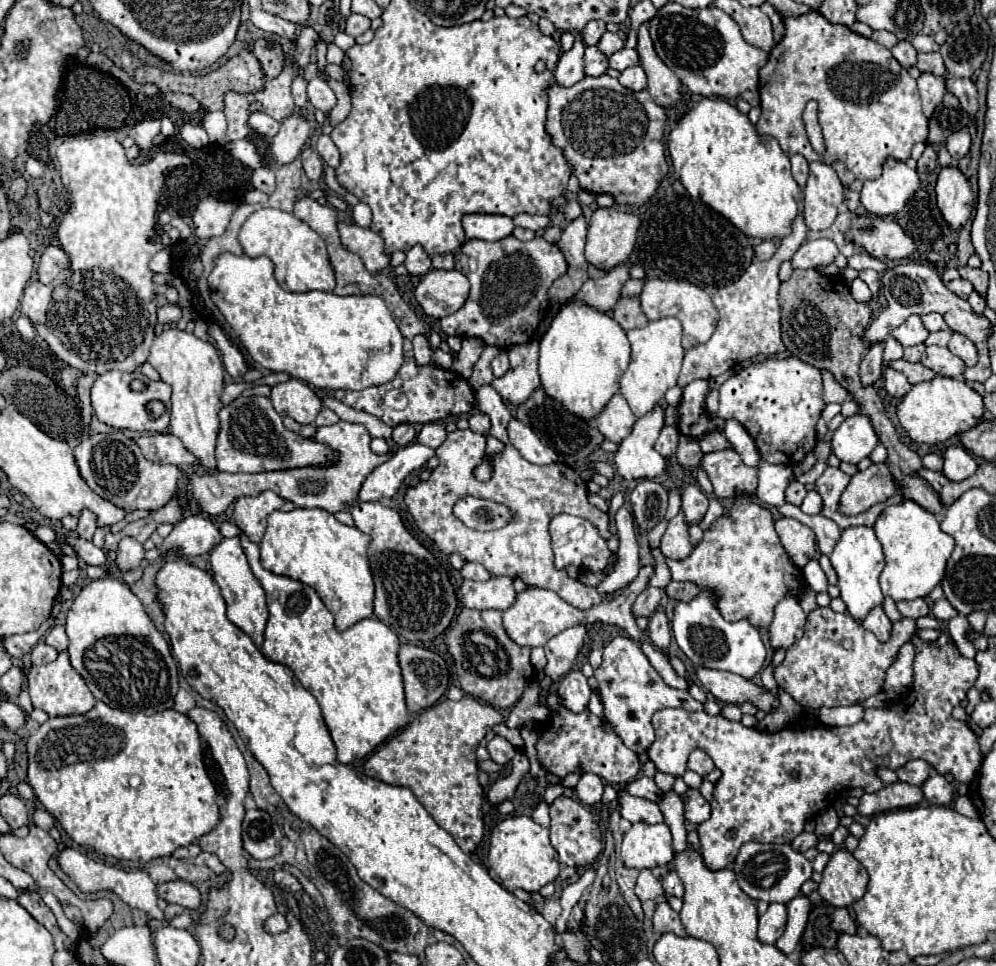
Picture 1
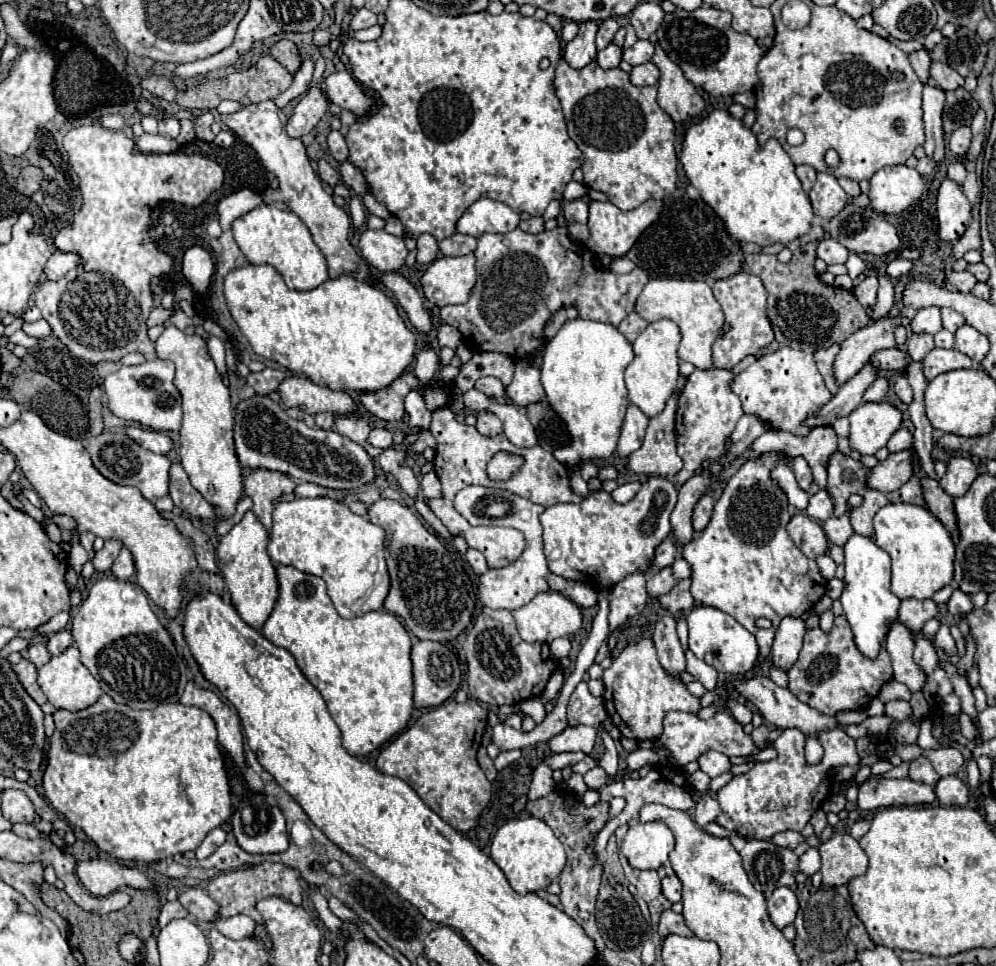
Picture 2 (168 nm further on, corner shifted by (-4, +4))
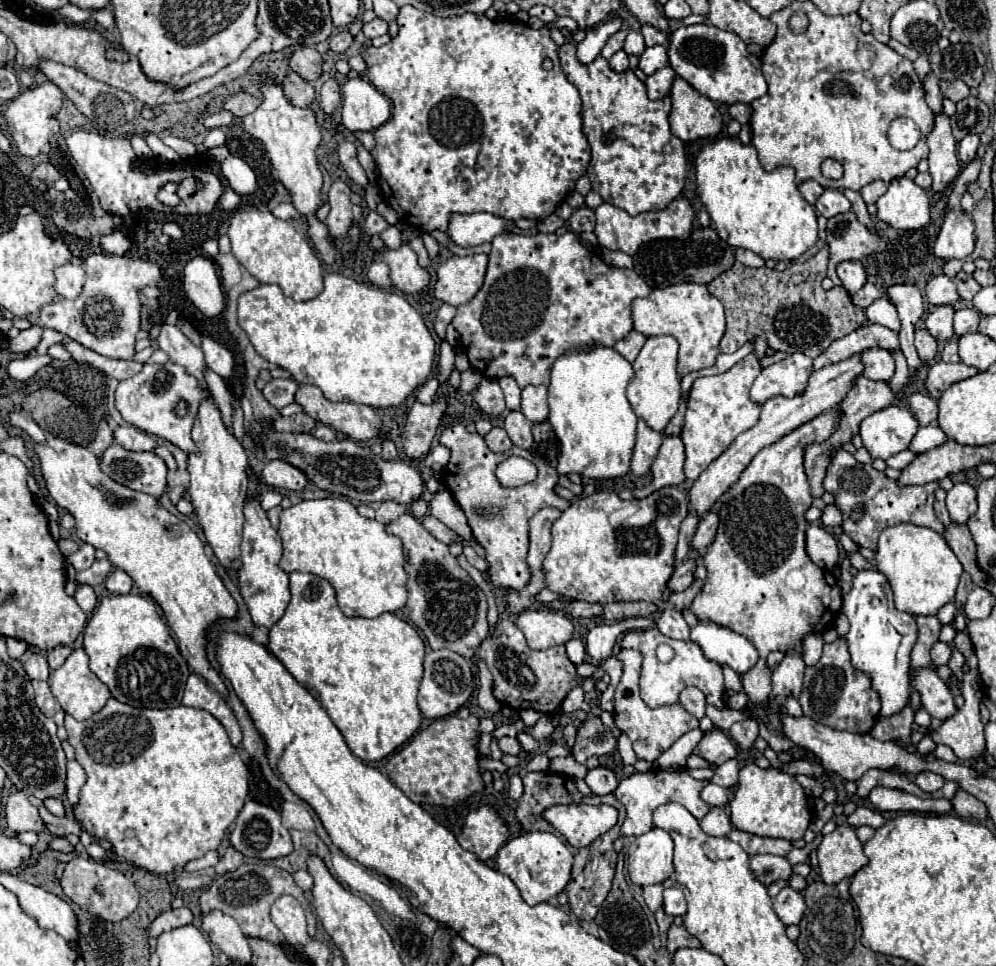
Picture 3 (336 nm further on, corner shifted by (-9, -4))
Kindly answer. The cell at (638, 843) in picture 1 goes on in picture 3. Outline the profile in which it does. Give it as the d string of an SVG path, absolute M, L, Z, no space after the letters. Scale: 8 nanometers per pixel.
M653 828L637 836L629 848L629 878L637 886L661 884L673 874L673 840L661 830Z

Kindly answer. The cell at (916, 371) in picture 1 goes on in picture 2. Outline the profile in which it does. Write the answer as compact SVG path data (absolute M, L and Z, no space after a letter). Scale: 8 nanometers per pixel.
M890 348L890 350L880 350L876 352L870 362L878 370L888 370L888 372L906 372L908 370L908 358L900 348Z

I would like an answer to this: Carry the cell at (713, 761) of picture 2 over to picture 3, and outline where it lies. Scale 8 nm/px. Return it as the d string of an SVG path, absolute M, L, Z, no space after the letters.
M727 760L725 764L715 768L715 776L711 778L711 782L723 788L733 788L737 784L737 778L739 778L739 762Z

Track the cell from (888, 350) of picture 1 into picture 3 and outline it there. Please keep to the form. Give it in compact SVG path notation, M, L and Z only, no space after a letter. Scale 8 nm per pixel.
M883 296L877 302L873 302L867 310L865 310L869 322L879 322L883 326L887 326L889 330L899 332L899 318L897 318L897 310L895 306L891 306L891 302Z

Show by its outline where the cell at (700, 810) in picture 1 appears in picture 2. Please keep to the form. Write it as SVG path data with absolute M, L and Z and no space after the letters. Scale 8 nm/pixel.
M702 794L694 804L694 820L698 826L704 826L708 822L714 822L720 814L718 802L710 794Z

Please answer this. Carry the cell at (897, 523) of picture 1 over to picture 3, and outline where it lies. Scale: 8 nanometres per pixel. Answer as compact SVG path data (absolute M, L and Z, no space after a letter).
M897 524L885 528L879 536L875 562L877 570L883 572L889 580L897 610L913 616L937 614L941 606L953 602L959 576L963 572L961 562L957 560L945 538L935 530L915 524Z

